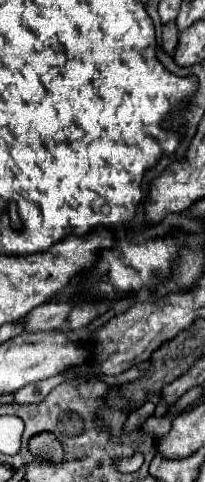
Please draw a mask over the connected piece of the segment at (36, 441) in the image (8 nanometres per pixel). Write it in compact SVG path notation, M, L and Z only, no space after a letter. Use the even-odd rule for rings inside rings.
M41 432L29 440L29 452L43 460L61 460L63 458L63 446L51 432Z

